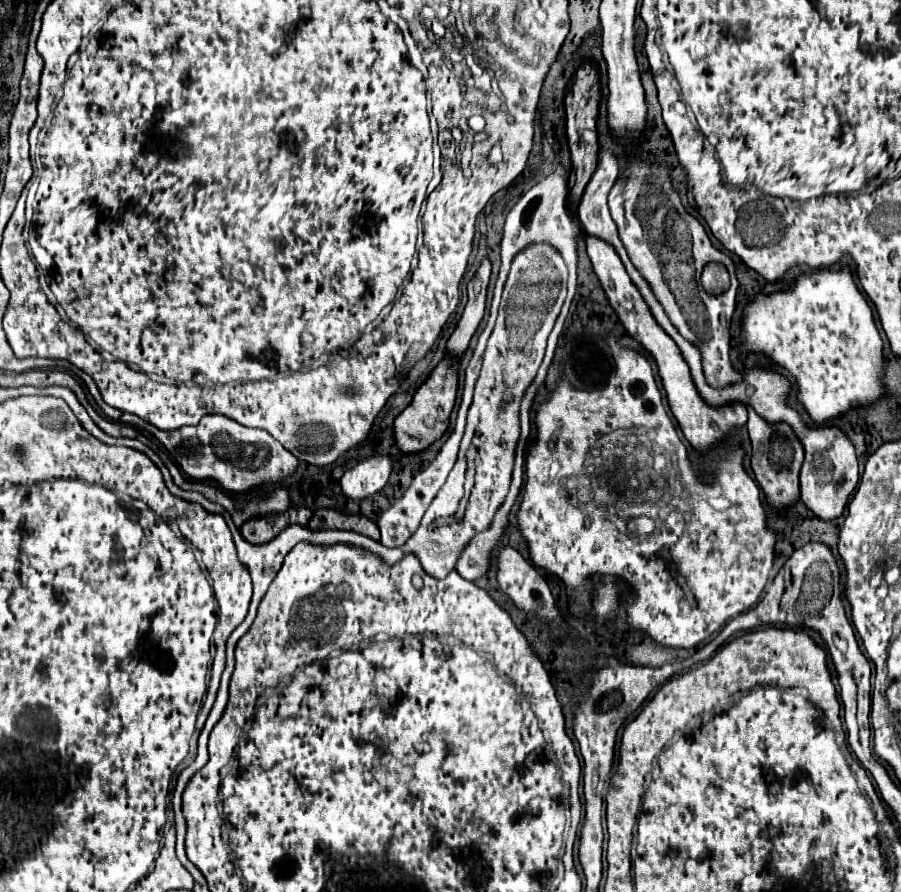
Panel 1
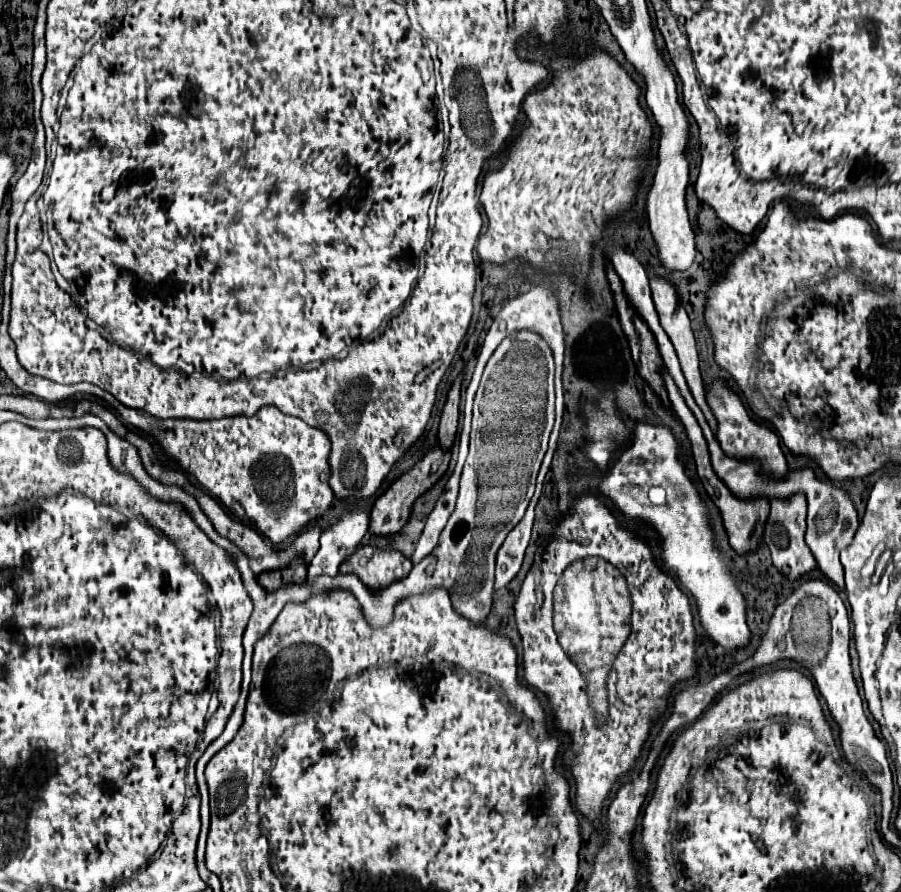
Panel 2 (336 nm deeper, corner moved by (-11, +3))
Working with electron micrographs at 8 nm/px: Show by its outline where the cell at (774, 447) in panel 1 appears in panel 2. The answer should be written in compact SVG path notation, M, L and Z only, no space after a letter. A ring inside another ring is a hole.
M799 491L799 493L789 495L787 499L777 499L777 497L771 499L771 511L769 511L769 517L767 517L767 523L765 523L763 539L765 539L765 543L771 549L773 565L783 575L787 575L789 579L797 579L803 573L809 573L817 565L815 557L813 557L811 549L809 549L809 545L805 543L805 529L807 529L805 517L807 517L807 499L805 499L805 493Z

